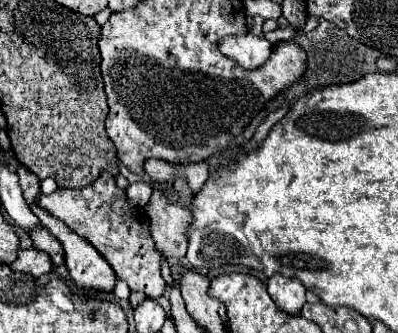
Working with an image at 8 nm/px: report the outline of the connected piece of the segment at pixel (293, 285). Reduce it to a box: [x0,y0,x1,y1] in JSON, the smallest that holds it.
[266,274,306,314]

